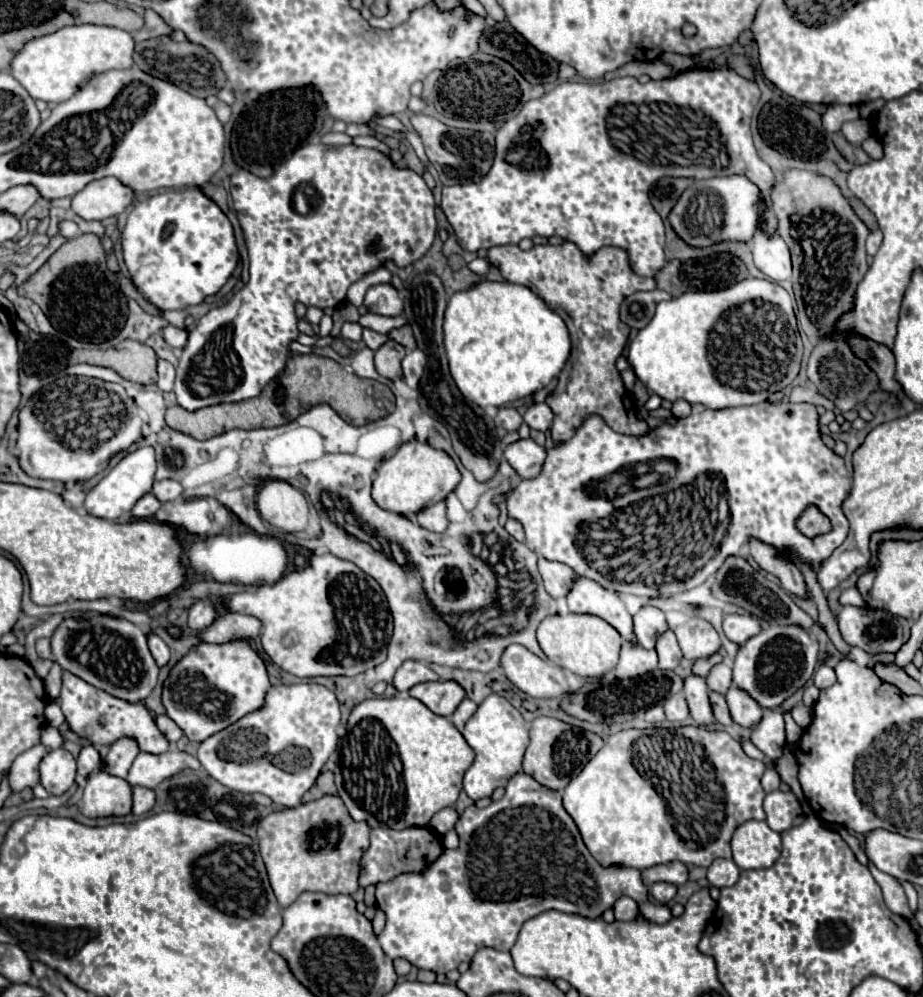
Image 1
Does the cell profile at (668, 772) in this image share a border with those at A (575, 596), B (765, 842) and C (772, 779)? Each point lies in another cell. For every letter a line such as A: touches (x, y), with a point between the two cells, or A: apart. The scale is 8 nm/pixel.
A: apart
B: touches (737, 828)
C: touches (761, 784)

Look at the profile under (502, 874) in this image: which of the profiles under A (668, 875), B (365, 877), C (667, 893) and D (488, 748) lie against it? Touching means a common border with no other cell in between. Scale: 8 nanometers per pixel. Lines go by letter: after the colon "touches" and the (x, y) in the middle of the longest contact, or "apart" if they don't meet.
A: touches (642, 880)
B: touches (412, 872)
C: touches (649, 893)
D: touches (511, 776)

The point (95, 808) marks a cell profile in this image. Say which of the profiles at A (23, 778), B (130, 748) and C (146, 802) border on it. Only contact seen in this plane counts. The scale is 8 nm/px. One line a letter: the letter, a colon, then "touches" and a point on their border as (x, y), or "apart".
A: apart
B: touches (112, 773)
C: touches (131, 799)

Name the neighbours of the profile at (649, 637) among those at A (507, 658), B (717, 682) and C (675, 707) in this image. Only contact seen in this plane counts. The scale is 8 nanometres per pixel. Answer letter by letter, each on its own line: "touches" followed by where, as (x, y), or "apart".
A: apart
B: apart
C: apart

